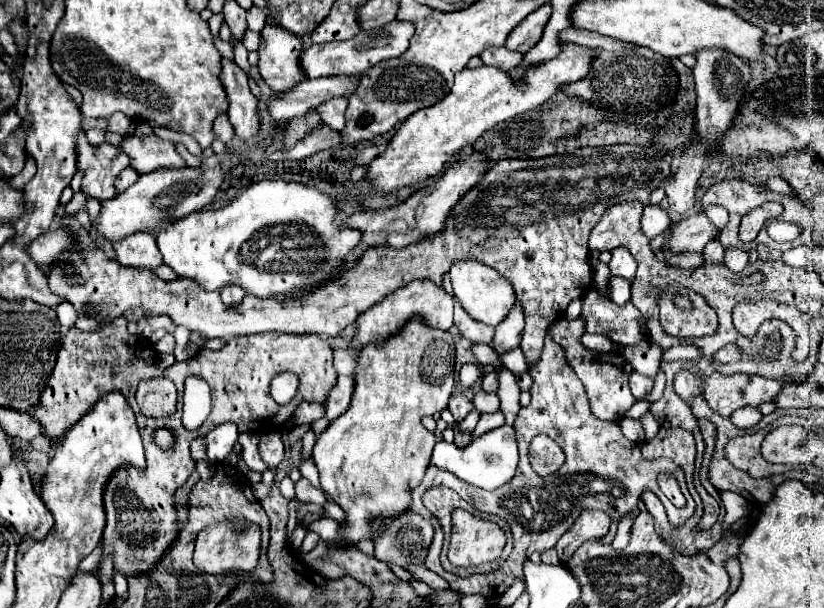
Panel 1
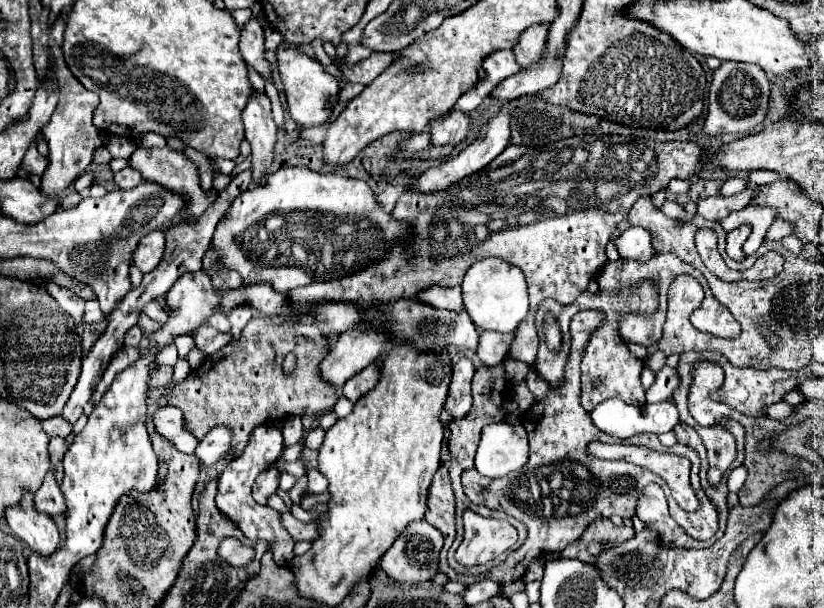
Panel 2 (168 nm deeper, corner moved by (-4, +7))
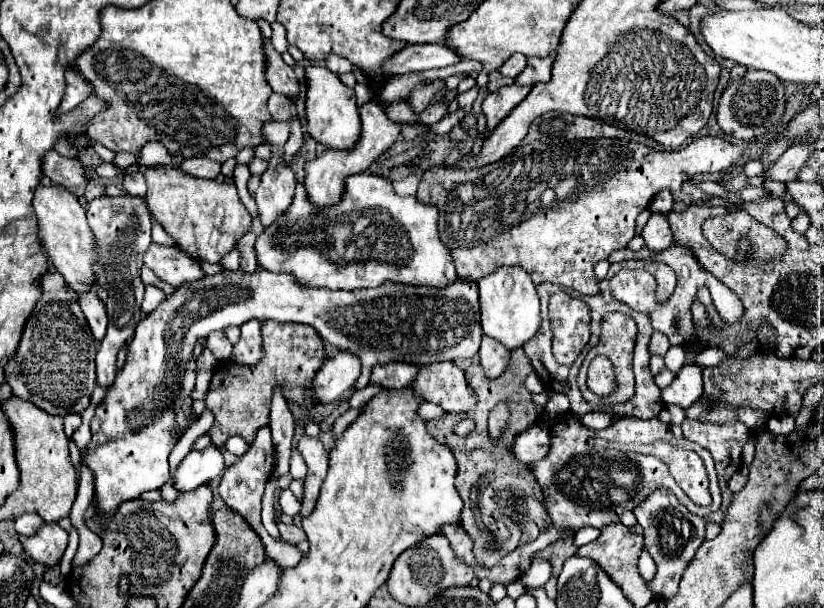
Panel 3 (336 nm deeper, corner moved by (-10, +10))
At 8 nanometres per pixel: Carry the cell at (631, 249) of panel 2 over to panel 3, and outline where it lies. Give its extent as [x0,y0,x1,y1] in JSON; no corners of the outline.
[641,213,675,251]

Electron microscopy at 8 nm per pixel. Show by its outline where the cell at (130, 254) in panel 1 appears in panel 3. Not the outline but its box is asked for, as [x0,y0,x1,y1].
[145,243,205,289]

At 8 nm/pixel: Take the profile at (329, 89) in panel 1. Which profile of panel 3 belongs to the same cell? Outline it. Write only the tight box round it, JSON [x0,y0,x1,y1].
[383,43,461,75]

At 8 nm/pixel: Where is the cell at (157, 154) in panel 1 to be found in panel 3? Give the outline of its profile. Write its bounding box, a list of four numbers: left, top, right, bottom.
[145,167,253,263]

